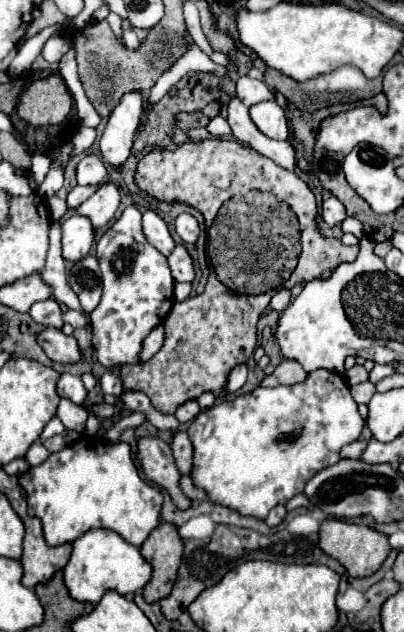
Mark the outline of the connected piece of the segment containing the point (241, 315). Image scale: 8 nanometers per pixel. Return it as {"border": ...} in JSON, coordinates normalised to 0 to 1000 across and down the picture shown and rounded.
{"border":[[[525,427],[517,435],[510,459],[495,468],[460,472],[455,478],[436,478],[421,491],[421,497],[406,506],[406,544],[396,557],[386,557],[361,576],[307,576],[297,585],[297,598],[307,608],[307,617],[347,617],[356,620],[376,642],[406,655],[431,655],[441,642],[450,642],[465,633],[485,633],[505,620],[525,620],[540,630],[559,627],[554,611],[564,601],[569,585],[584,576],[604,576],[629,551],[634,551],[634,509],[653,487],[668,481],[673,465],[644,465],[644,468],[609,468],[609,465],[584,465],[564,459]]]}

